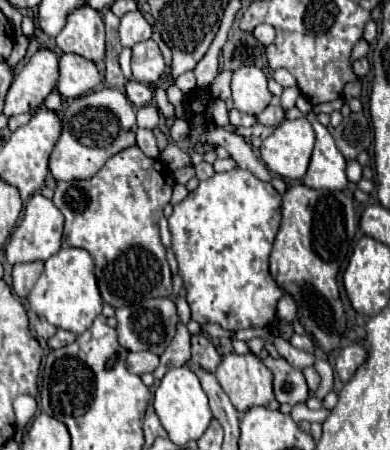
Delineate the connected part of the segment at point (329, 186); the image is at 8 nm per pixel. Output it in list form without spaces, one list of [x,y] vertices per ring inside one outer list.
[[[310,112],[308,118],[316,132],[316,146],[302,182],[314,190],[344,190],[348,186],[346,160],[336,148],[332,134],[316,120],[316,114]]]

